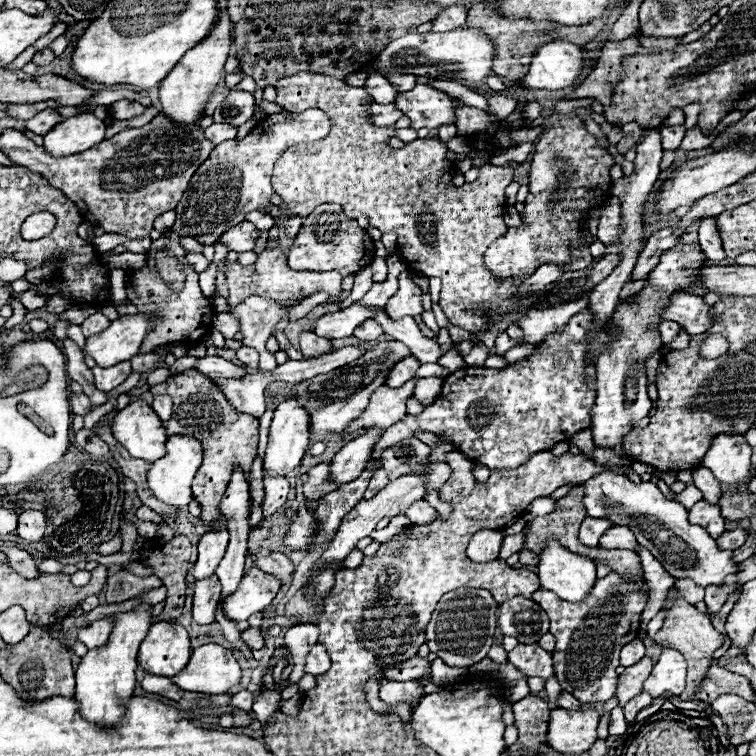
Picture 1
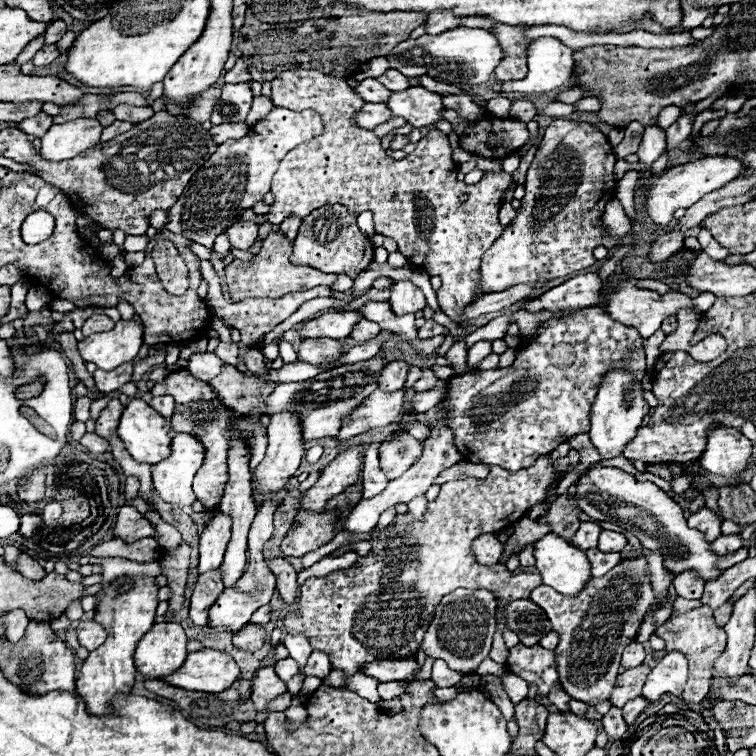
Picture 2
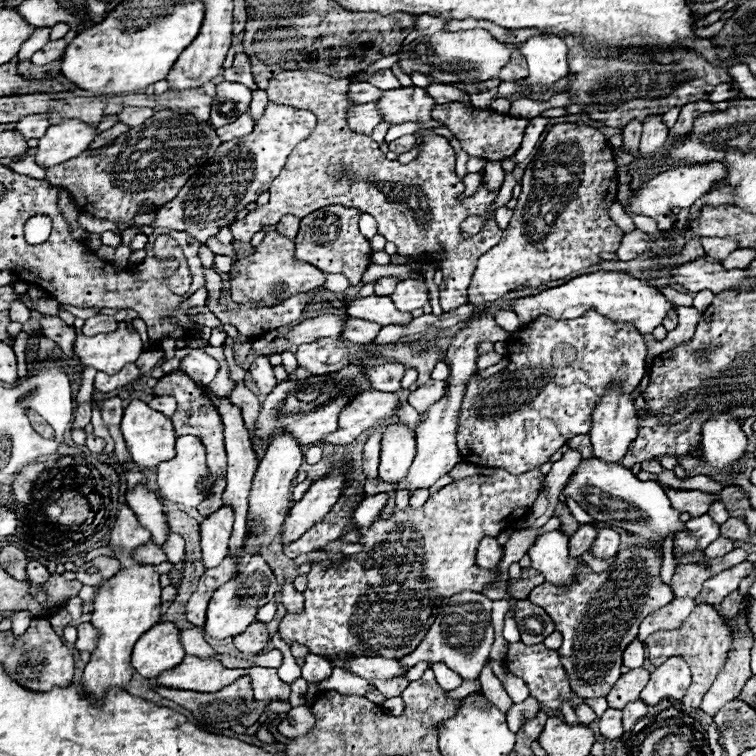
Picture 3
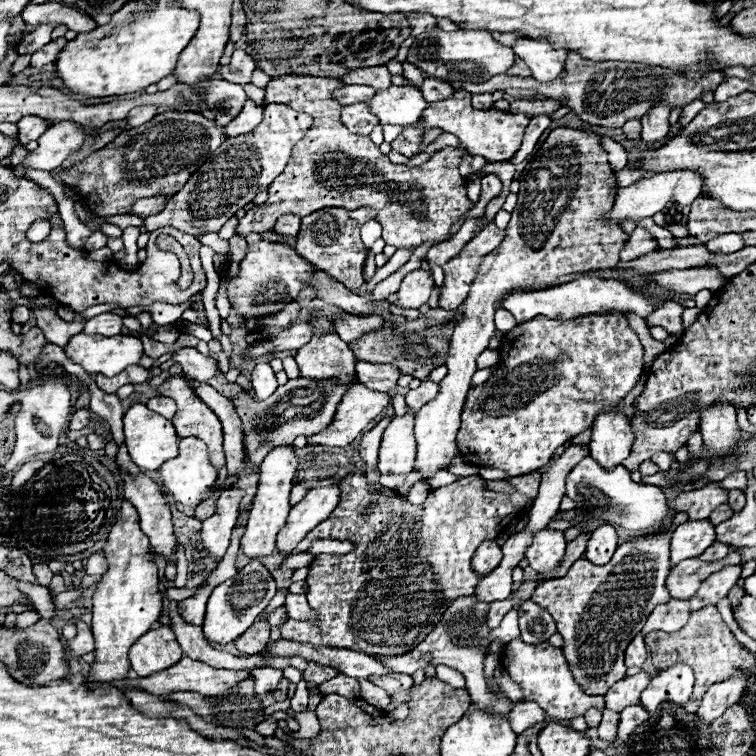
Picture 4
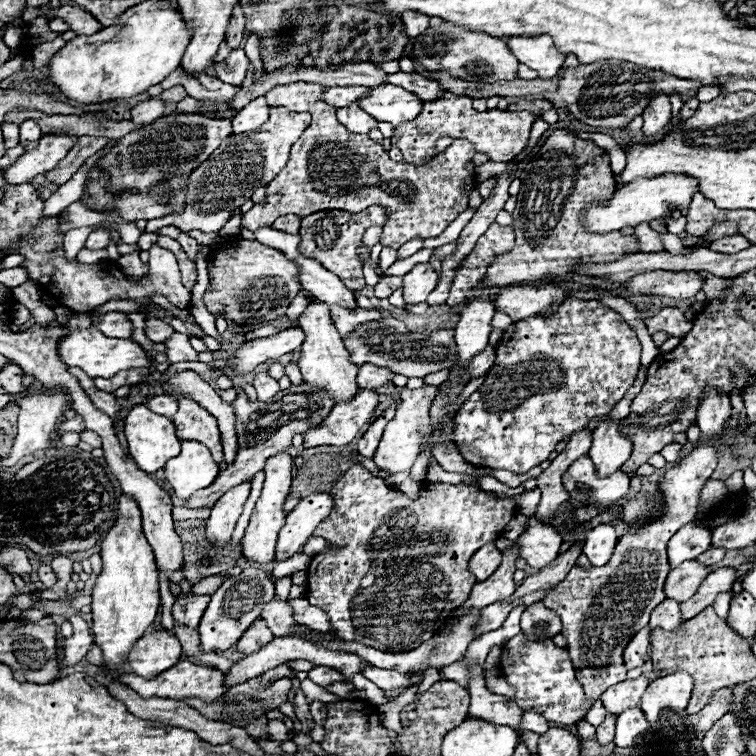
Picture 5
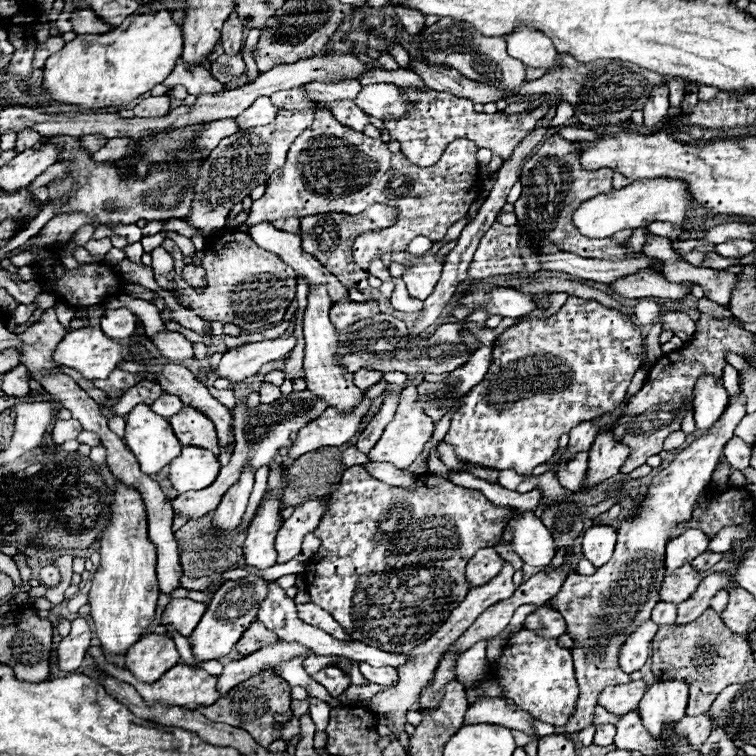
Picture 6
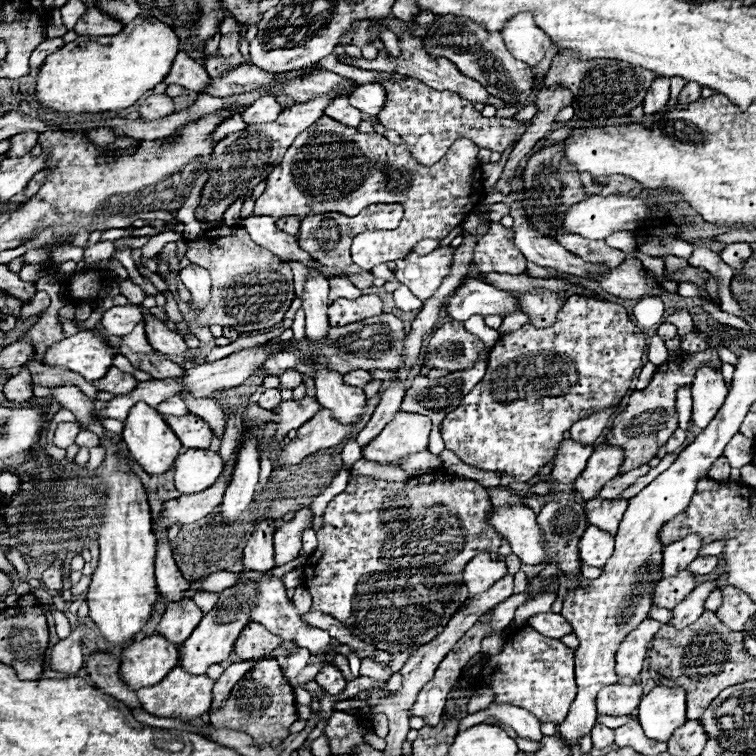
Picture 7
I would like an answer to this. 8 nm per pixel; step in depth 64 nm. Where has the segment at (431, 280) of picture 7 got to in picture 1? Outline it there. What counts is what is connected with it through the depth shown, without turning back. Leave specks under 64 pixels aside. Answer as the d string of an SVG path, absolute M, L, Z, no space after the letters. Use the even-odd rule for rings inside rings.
M406 272L400 274L400 278L398 278L398 290L388 300L386 312L394 320L402 318L402 316L416 316L416 314L424 312L424 308L422 308L422 290L408 278Z

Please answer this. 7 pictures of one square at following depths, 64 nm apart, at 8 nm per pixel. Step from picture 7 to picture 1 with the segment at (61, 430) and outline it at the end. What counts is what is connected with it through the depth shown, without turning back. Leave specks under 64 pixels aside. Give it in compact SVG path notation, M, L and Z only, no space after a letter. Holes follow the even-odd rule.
M72 394L70 396L70 406L72 406L72 414L78 414L78 416L86 416L92 410L86 394Z

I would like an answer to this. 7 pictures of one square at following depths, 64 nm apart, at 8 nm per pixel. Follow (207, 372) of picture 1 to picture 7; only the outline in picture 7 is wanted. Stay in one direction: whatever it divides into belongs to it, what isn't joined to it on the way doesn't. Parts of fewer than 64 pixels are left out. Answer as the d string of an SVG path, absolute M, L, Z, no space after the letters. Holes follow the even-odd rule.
M146 316L144 324L146 324L146 338L156 352L174 354L174 356L182 356L182 354L188 356L190 354L182 336L168 330L168 326L162 320L158 320L156 316Z

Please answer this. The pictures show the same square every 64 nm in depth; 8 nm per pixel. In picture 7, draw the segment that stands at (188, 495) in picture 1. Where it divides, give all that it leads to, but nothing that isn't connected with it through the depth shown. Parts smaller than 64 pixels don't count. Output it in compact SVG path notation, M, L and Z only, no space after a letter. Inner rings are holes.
M190 448L174 462L176 490L182 494L196 494L210 488L222 474L224 460L218 452Z

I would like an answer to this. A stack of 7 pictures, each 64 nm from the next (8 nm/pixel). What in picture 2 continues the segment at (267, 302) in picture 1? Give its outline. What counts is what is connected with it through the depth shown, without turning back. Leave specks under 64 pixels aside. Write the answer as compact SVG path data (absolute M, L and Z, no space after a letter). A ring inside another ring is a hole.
M200 260L200 272L202 276L206 279L208 283L208 294L206 296L206 305L208 310L214 314L215 317L222 318L228 326L232 326L237 329L241 336L242 342L246 346L254 346L258 342L262 342L262 338L274 328L278 326L280 322L284 322L286 318L290 318L304 302L312 300L312 298L334 298L336 294L330 290L330 288L312 288L312 290L306 290L306 292L292 292L284 298L278 298L278 300L268 300L268 298L248 298L244 302L236 302L236 304L230 304L222 298L222 288L220 285L220 279L215 273L213 266L208 260ZM212 301L212 302L210 302Z

